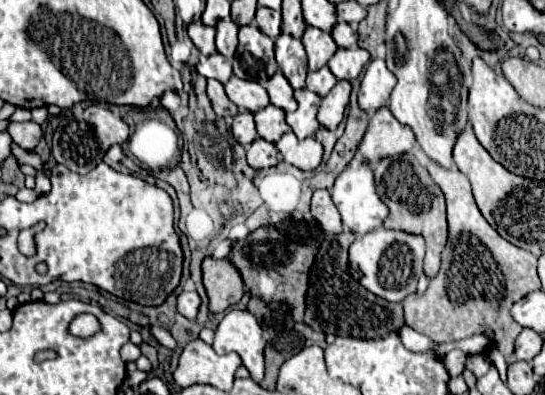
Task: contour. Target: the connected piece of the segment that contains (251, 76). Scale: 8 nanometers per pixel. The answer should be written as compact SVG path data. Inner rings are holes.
M253 22L241 26L233 74L265 86L275 72L277 72L277 62L273 54L273 40L265 36Z

